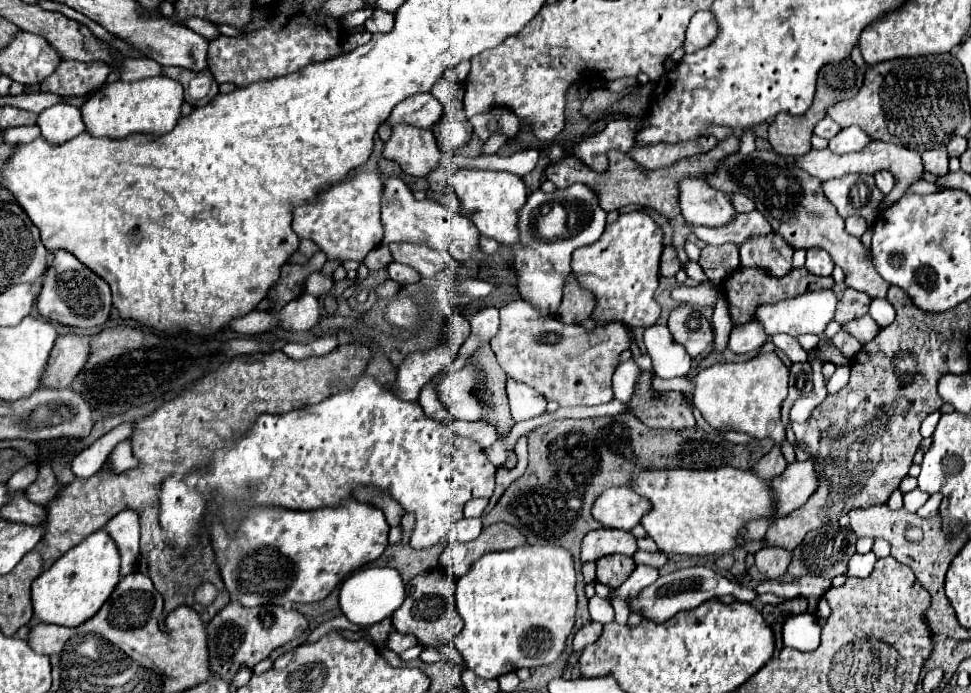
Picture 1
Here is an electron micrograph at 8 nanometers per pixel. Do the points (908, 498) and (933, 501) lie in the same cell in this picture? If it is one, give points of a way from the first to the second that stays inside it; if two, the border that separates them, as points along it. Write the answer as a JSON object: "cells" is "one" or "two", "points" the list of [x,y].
{"cells":"two","points":[[916,513],[917,509],[920,509],[927,502],[927,499],[929,499],[930,496]]}

